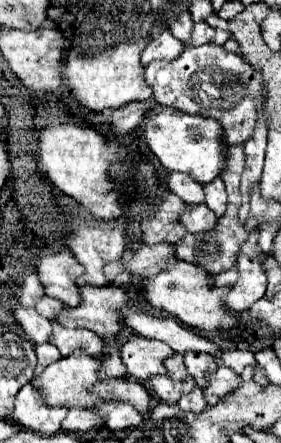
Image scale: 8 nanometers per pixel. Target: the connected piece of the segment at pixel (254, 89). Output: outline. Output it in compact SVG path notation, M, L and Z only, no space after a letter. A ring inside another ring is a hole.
M187 46L175 60L155 60L147 66L145 82L151 86L157 104L217 120L223 128L225 146L243 144L253 134L257 120L253 98L263 94L263 78L239 54L225 52L223 46Z

